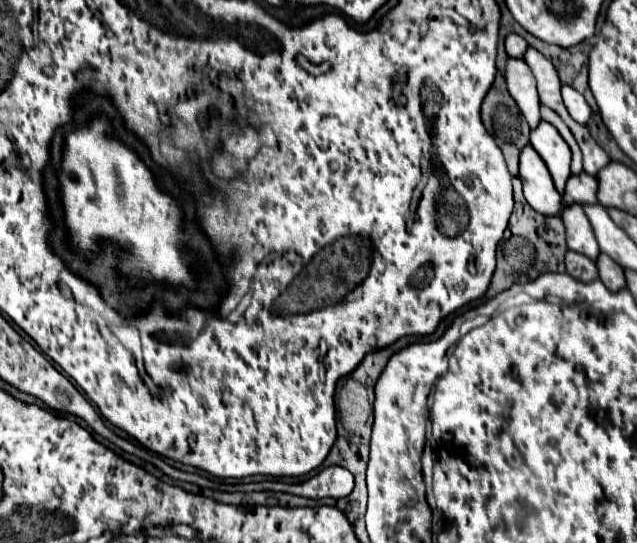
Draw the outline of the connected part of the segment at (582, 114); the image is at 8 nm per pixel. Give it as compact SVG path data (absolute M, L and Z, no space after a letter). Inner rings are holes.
M561 85L561 97L563 97L563 103L565 103L569 115L571 115L577 123L585 125L587 119L591 117L591 109L589 109L589 105L585 103L583 95L581 95L579 91L575 91L573 87L569 87L569 85Z

